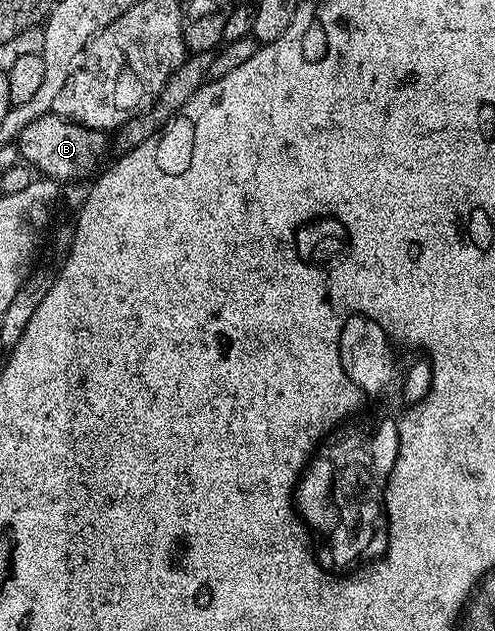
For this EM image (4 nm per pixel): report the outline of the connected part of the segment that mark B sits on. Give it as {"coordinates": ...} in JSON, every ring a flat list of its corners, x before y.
{"coordinates":[[51,112,40,116,40,120,32,120,32,124,28,124,28,128,24,128,24,132,18,134,16,145,23,163,31,162,42,173,39,175,65,184,73,178,93,179,103,169,106,138,107,135,103,131,82,126]]}

